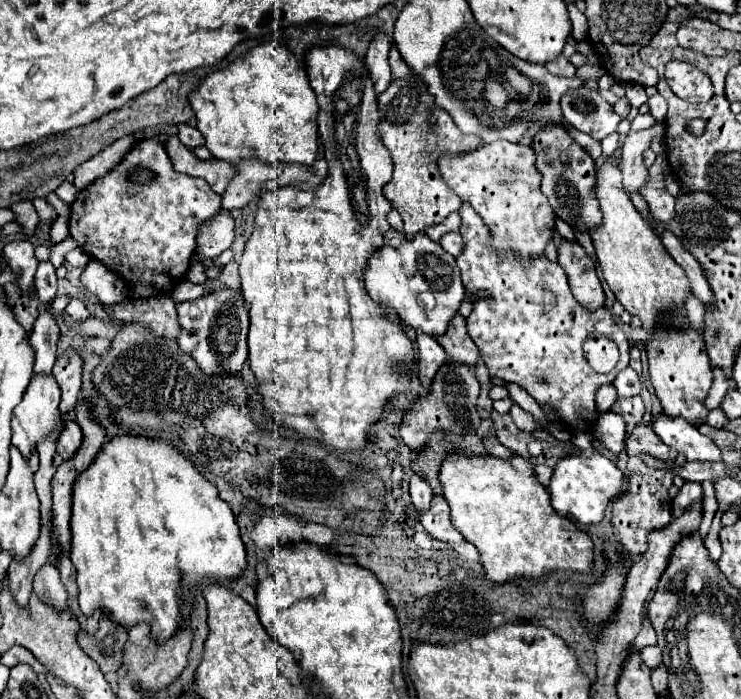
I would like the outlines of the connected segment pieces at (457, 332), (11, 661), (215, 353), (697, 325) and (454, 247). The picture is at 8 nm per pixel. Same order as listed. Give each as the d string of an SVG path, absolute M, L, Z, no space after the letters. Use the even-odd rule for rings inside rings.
M461 315L453 317L453 321L449 323L449 331L445 335L437 337L437 341L443 345L443 349L447 351L447 355L451 359L457 359L457 361L461 361L473 369L477 367L479 349L467 333L465 317L461 317Z
M11 647L11 649L5 653L5 657L1 657L1 663L7 665L9 669L15 667L15 665L19 665L19 663L27 663L27 665L33 667L35 673L45 673L45 667L43 667L43 665L35 659L35 655L33 655L31 651L27 651L25 647Z
M231 289L213 291L205 297L177 303L179 323L183 327L177 345L183 353L191 355L203 375L239 375L247 361L247 307L243 305L241 293Z
M691 295L691 299L687 301L687 311L689 311L689 321L691 321L691 327L703 335L703 319L705 319L705 309L703 309L703 303Z
M445 233L439 243L453 257L459 257L463 253L463 237L461 237L461 233Z

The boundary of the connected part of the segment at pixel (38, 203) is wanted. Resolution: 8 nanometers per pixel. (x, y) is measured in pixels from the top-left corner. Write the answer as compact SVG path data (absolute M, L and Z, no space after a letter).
M33 199L33 205L37 209L37 215L39 215L39 223L53 223L59 215L57 211L45 201L45 199Z

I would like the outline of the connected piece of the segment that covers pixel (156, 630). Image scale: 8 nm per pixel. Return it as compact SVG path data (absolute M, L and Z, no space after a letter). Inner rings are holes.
M115 437L109 443L105 443L105 447L101 449L101 453L95 457L93 465L89 469L85 469L85 473L81 473L81 477L77 477L75 485L73 485L73 509L71 509L71 555L69 559L73 561L75 569L77 569L77 585L79 585L79 607L83 611L83 615L91 617L95 611L101 613L109 613L109 619L117 625L121 625L123 629L131 629L133 625L139 625L141 621L149 623L151 627L151 637L153 641L157 641L157 645L169 641L169 637L175 637L183 625L187 623L187 619L191 617L193 609L195 609L195 591L199 587L205 587L209 583L225 583L225 581L233 581L245 575L247 571L247 551L245 545L241 541L241 533L239 533L239 525L235 521L233 511L229 509L229 505L225 501L219 499L217 495L217 487L211 485L209 481L205 481L197 469L193 467L193 463L189 459L185 459L177 449L173 449L171 445L167 445L165 441L153 441L153 439L145 439L145 437Z

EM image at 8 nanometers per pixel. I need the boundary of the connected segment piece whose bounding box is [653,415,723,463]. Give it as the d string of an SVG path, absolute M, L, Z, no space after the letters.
M661 415L653 423L653 431L661 437L665 445L683 453L687 461L701 461L701 463L723 461L719 447L709 437L701 435L697 427L693 427L681 417L671 419L667 415Z

